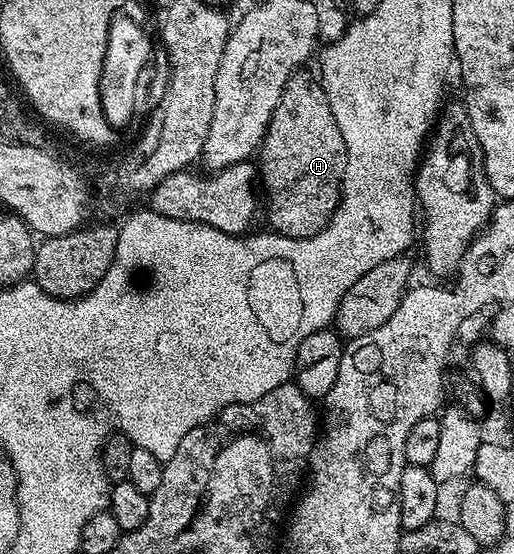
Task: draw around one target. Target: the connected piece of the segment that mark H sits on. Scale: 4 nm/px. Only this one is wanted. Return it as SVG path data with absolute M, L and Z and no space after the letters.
M309 70L294 72L287 82L279 98L279 106L275 106L271 114L259 149L259 176L264 191L265 188L269 191L268 227L278 236L287 238L311 238L327 226L333 211L337 209L337 203L341 201L341 187L347 170L347 142L343 142L335 114L331 114L331 102L325 93L325 86L314 73L312 76L305 71Z

